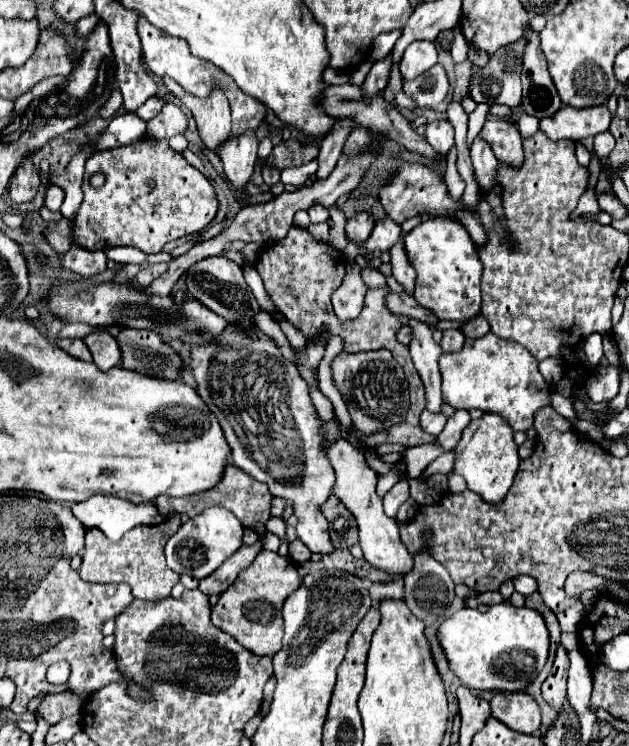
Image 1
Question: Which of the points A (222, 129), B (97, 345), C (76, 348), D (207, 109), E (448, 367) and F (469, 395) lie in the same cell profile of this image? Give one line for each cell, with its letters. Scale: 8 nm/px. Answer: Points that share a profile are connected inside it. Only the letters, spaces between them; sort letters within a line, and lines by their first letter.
A D
B
C
E F

